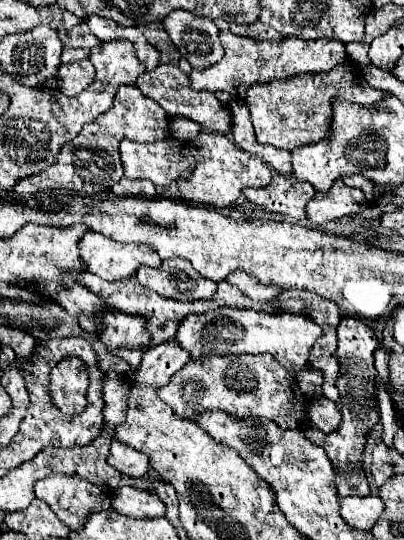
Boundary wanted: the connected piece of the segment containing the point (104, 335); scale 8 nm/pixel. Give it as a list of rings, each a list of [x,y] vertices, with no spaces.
[[[112,313],[112,315],[106,315],[104,319],[100,341],[110,347],[142,349],[150,343],[150,333],[146,331],[142,317]]]

